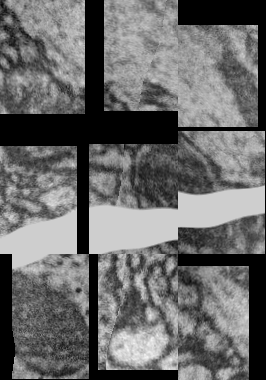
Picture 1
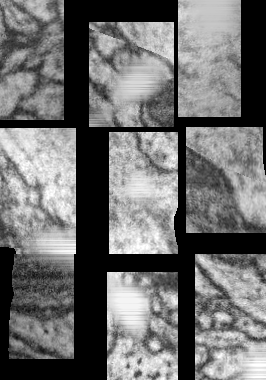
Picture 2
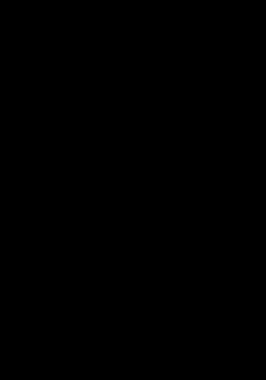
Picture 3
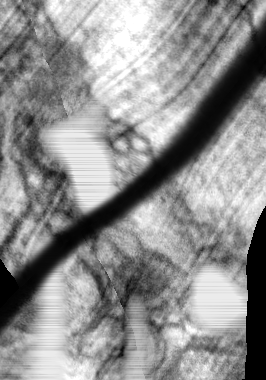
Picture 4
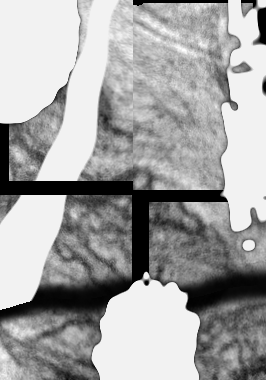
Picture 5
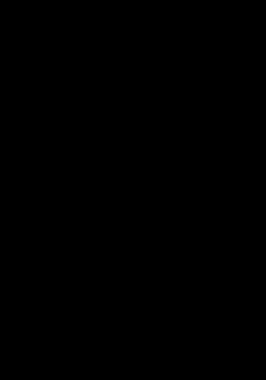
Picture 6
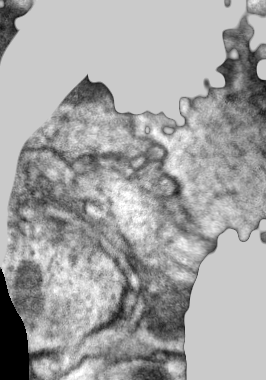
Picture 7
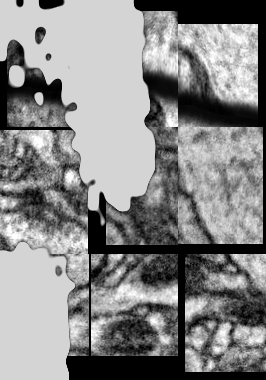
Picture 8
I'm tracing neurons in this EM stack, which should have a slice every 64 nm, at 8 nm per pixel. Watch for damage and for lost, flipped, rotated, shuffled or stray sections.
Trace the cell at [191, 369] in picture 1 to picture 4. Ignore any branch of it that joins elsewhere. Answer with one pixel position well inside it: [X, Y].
[176, 340]

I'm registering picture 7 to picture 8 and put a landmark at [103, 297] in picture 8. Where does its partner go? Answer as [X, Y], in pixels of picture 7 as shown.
[123, 342]

